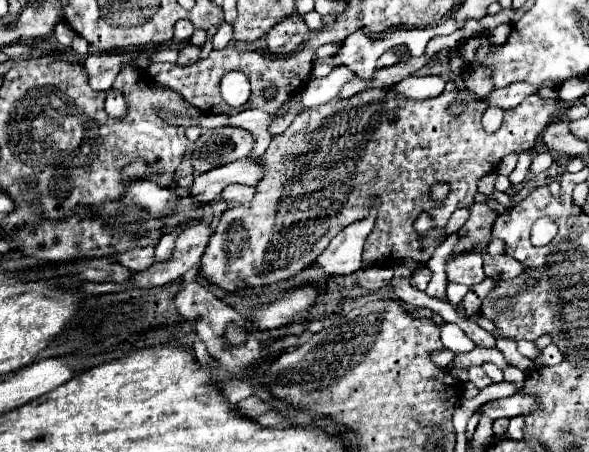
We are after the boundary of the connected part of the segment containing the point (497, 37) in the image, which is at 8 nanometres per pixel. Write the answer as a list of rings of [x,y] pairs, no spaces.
[[[500,24],[496,30],[492,30],[492,34],[490,34],[490,42],[492,42],[492,46],[502,46],[506,40],[508,40],[508,34],[510,34],[510,30],[512,30],[512,26],[508,26],[508,24]]]

